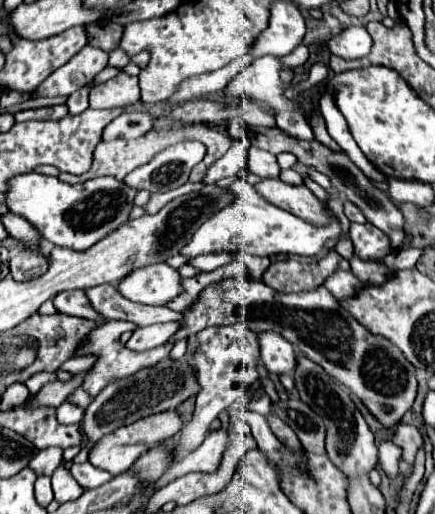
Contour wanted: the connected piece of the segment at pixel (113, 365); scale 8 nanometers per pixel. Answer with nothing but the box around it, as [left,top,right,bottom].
[78,320,172,397]

